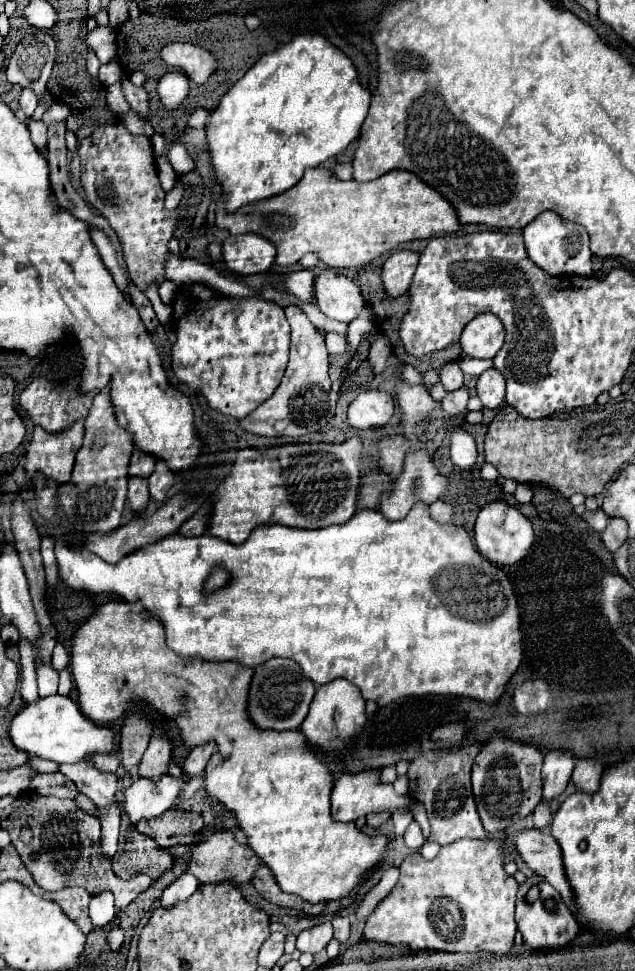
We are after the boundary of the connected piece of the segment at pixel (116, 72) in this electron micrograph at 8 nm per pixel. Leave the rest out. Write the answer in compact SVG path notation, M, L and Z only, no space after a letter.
M106 63L106 65L100 65L100 69L98 69L98 79L104 85L112 85L112 83L120 81L120 77L122 77L122 69L116 63Z

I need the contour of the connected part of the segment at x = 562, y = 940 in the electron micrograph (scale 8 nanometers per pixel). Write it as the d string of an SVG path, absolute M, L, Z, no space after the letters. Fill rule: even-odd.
M534 875L530 879L526 879L526 883L520 885L518 889L518 903L516 903L516 923L518 923L518 931L522 933L524 943L534 949L534 951L558 951L564 949L572 943L572 939L580 933L580 923L574 917L574 911L568 909L568 905L564 905L560 893L542 877ZM538 887L540 895L536 901L528 901L526 893Z

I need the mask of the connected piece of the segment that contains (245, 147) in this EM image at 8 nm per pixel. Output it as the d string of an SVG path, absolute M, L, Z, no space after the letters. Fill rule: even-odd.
M296 35L288 45L264 55L240 77L206 121L208 155L214 179L226 195L226 213L294 187L308 167L318 167L344 151L360 133L370 107L370 93L360 85L352 61L322 35Z

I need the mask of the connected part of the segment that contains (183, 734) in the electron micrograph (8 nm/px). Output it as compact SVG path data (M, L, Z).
M108 601L104 603L72 637L72 657L70 657L70 671L72 671L72 679L76 683L76 689L78 689L78 703L80 703L80 709L82 713L92 719L94 723L108 723L108 721L116 721L120 717L124 717L128 713L128 709L132 709L134 705L148 705L152 707L160 717L168 719L170 723L174 723L178 729L180 729L180 741L184 743L186 749L194 749L196 745L204 745L204 743L210 743L214 741L216 743L216 751L214 755L210 757L208 765L206 765L206 771L204 771L204 793L208 799L216 799L218 803L222 803L228 811L234 813L234 819L238 823L238 827L244 831L244 835L248 837L248 845L254 849L254 853L260 857L260 861L264 865L270 867L272 871L272 877L276 879L276 883L280 885L280 889L284 893L292 893L292 895L298 895L302 897L304 901L308 903L322 903L322 901L334 901L334 899L340 899L344 895L348 895L362 879L362 875L366 871L370 871L386 853L386 845L388 845L388 839L384 835L376 835L376 837L368 837L364 835L360 829L356 829L354 823L336 823L332 821L330 817L330 791L334 787L334 779L332 779L332 773L326 769L326 765L312 753L304 751L304 745L308 745L306 737L294 729L294 731L272 731L272 729L256 729L256 725L252 725L252 721L248 721L248 709L246 709L246 703L248 703L248 685L252 681L252 675L254 675L254 669L252 667L246 667L246 665L240 665L238 661L204 661L202 657L176 657L176 653L172 653L172 649L168 649L166 641L164 641L164 627L160 625L160 621L156 621L156 615L148 613L140 601L136 601L136 605L128 605L126 601Z

